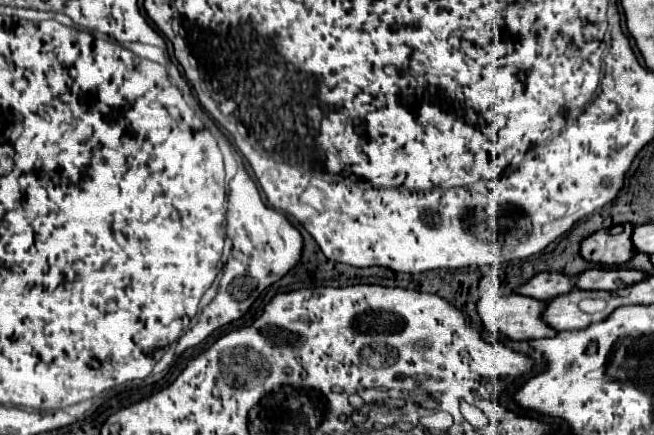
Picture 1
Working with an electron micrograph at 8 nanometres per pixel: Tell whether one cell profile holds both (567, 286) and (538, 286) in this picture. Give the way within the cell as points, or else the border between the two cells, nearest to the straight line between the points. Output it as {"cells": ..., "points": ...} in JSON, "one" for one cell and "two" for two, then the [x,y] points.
{"cells":"one","points":[[553,287]]}

